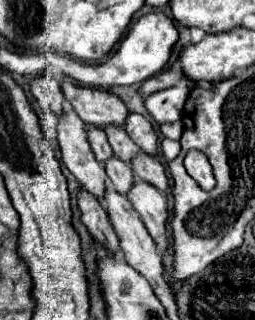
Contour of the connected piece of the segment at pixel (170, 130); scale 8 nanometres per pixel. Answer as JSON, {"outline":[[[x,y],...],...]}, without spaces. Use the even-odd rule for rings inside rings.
{"outline":[[[179,120],[172,124],[162,124],[160,125],[160,131],[165,138],[179,140],[183,132],[183,122],[182,120]]]}

